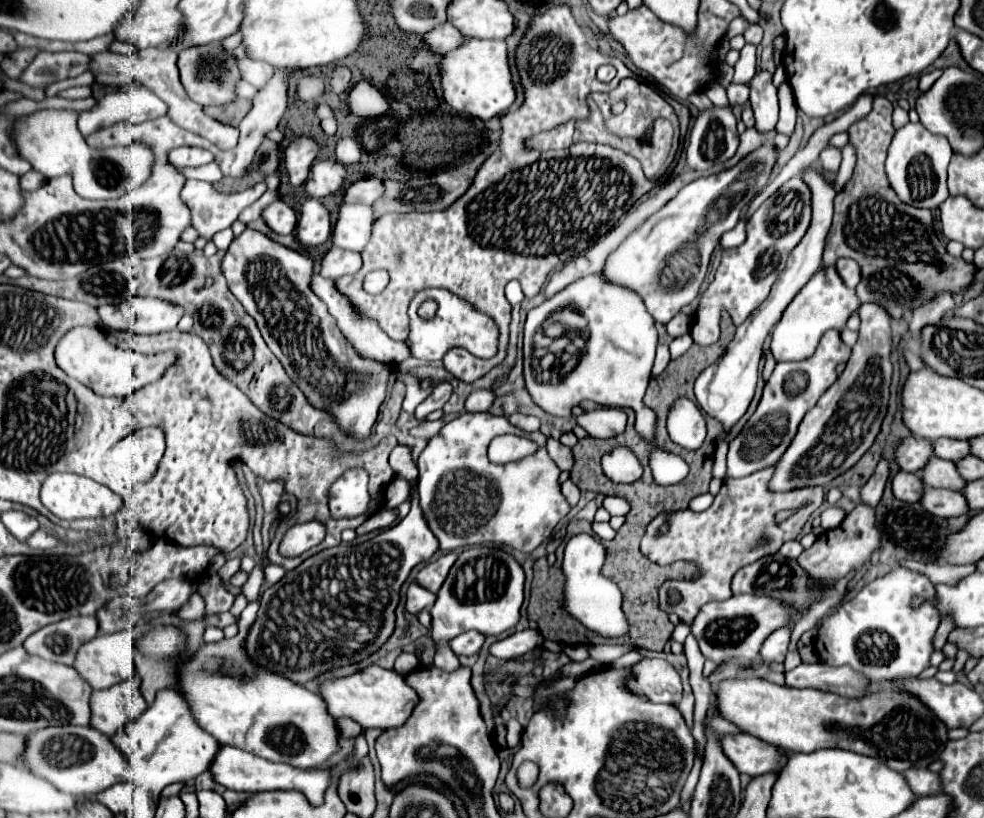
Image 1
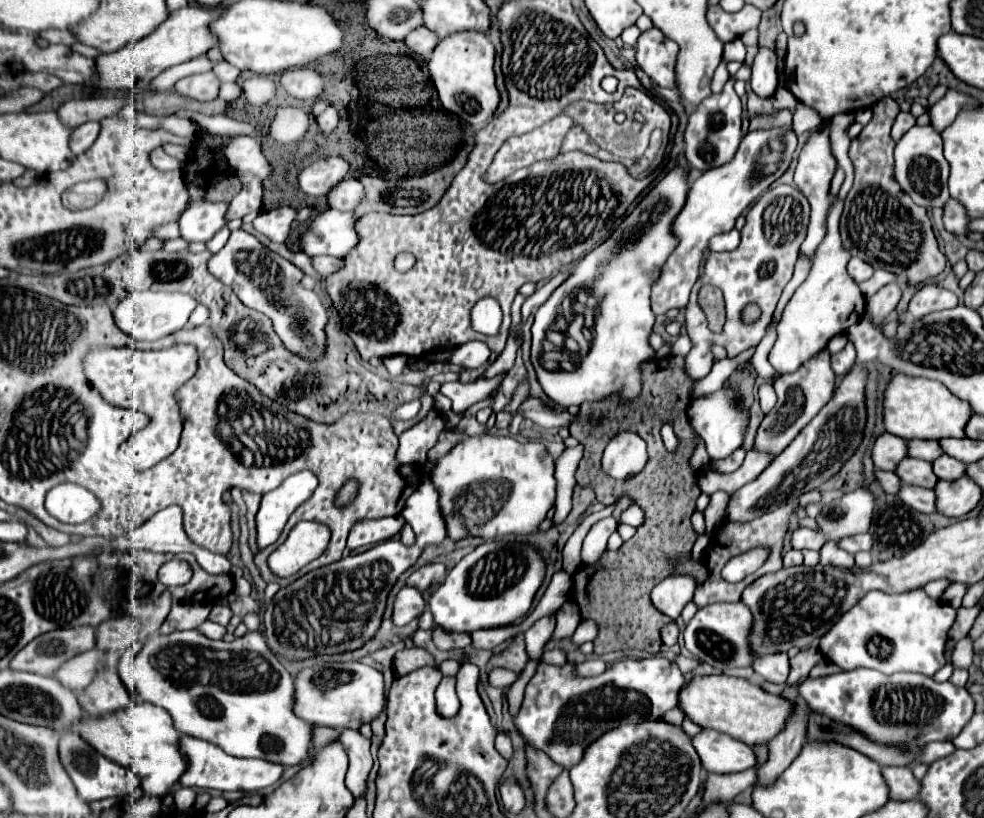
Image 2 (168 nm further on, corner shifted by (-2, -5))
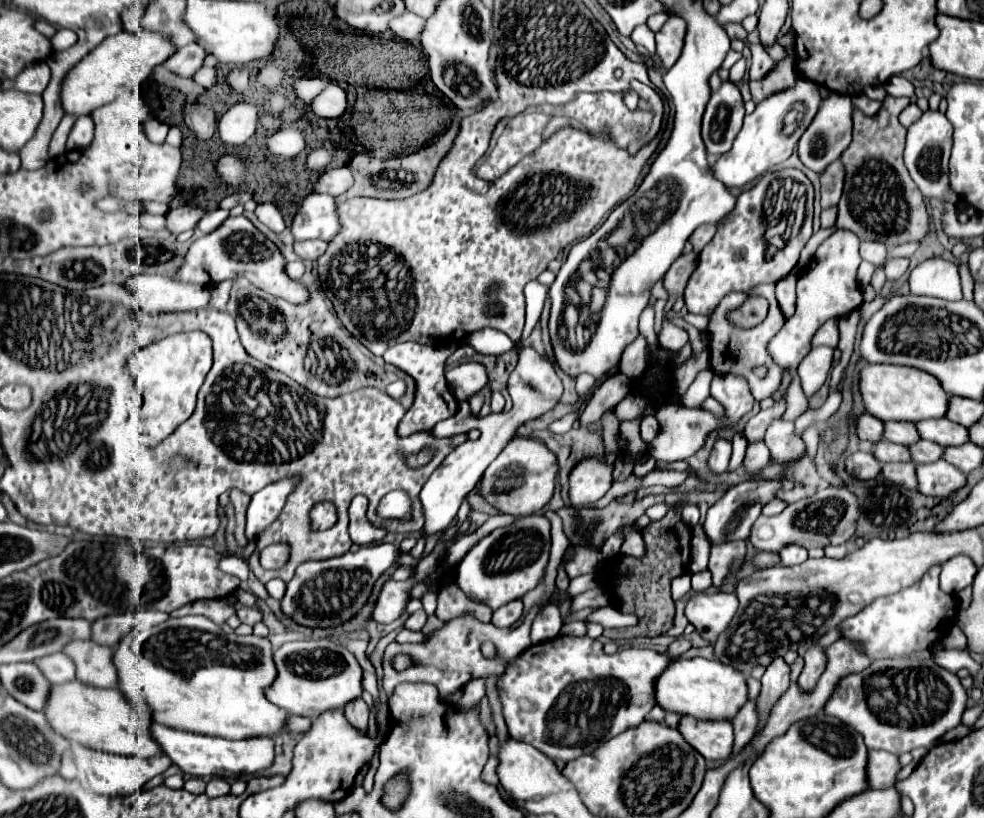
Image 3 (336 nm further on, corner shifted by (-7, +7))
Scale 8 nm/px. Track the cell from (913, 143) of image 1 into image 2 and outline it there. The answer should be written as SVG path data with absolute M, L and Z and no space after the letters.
M913 126L895 146L895 180L917 206L943 208L949 200L949 162L943 156L943 140L931 126Z

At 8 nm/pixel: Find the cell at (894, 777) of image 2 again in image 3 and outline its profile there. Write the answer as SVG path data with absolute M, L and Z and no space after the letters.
M868 750L868 780L870 788L894 786L896 774L900 770L898 756L882 750Z

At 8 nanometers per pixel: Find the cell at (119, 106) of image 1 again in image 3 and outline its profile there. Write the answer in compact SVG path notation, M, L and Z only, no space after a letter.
M80 116L70 134L68 134L68 142L66 142L66 150L74 150L74 148L86 148L92 142L94 136L94 122L90 116Z

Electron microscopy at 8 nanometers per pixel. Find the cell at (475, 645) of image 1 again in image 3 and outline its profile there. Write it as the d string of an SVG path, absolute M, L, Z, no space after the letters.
M512 600L512 602L508 602L506 606L502 606L502 608L498 608L498 610L494 612L492 624L494 624L494 626L500 626L500 628L512 626L514 622L518 622L518 620L522 618L522 614L524 614L522 610L524 610L522 600Z

